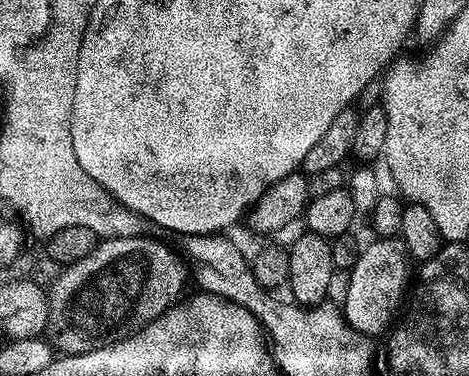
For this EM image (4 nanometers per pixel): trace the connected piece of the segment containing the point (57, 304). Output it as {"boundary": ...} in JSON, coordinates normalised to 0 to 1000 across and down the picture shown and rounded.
{"boundary":[[[330,628],[224,633],[205,641],[186,681],[117,729],[115,747],[100,771],[104,840],[96,880],[98,907],[107,910],[128,944],[179,941],[228,920],[237,910],[252,910],[258,899],[273,899],[294,878],[307,878],[320,856],[335,851],[384,801],[392,779],[392,689],[375,676],[352,646],[337,644]]]}

